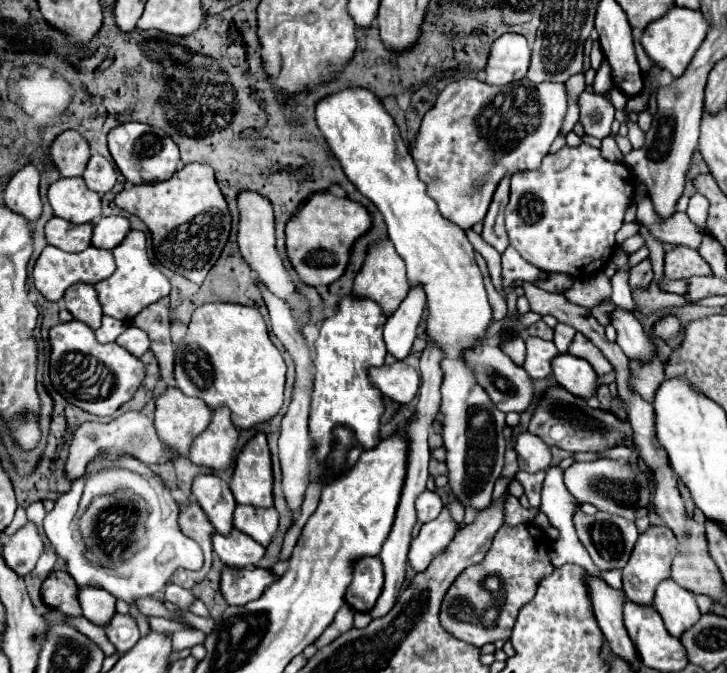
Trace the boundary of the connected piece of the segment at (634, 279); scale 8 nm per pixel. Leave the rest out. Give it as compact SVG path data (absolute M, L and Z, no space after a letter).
M644 259L642 263L638 263L636 267L630 269L628 285L630 285L630 289L636 289L636 287L648 287L650 283L652 283L652 263L650 263L650 259Z

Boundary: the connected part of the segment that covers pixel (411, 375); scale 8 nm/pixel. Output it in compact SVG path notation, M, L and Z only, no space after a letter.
M402 361L370 369L370 379L386 397L400 405L410 403L420 387L420 373Z

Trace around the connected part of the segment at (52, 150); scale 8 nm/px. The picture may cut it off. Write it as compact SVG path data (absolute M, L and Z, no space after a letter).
M76 131L60 133L48 147L48 153L62 177L82 177L90 159L88 143Z

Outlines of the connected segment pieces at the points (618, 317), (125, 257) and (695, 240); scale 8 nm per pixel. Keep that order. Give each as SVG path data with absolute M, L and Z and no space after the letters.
M616 309L612 315L612 325L618 331L616 343L622 347L624 355L628 359L640 361L644 365L656 357L656 349L654 349L650 337L646 335L640 321L630 311Z
M130 231L126 239L112 249L118 269L108 279L94 285L104 315L130 323L144 307L156 303L170 293L170 281L150 263L146 255L146 237L142 231Z
M648 197L638 199L636 207L638 207L638 221L642 221L660 243L688 245L694 249L700 247L704 233L688 219L686 213L676 213L668 219L660 219Z

